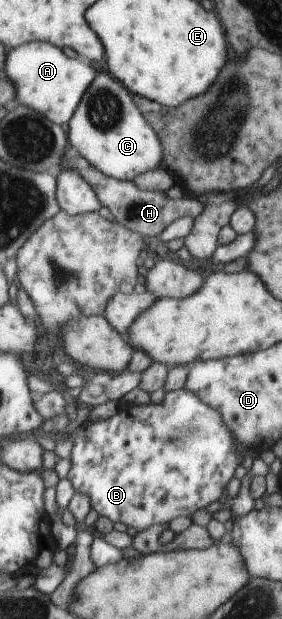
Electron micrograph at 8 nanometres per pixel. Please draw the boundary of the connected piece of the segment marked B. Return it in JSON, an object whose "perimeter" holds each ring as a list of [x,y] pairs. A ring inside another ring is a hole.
{"perimeter":[[[185,389],[166,392],[159,404],[122,406],[111,418],[82,425],[71,438],[71,468],[67,478],[74,491],[89,496],[91,508],[101,517],[110,518],[114,523],[123,522],[140,531],[178,516],[191,519],[197,510],[219,500],[244,458],[237,450],[237,438],[225,428],[219,412],[213,412],[212,407]]]}

